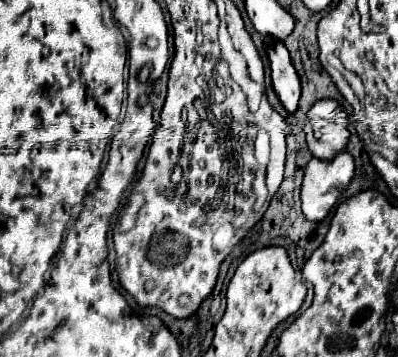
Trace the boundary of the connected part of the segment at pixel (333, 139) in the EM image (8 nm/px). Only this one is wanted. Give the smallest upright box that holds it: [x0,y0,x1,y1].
[304,123,350,159]

